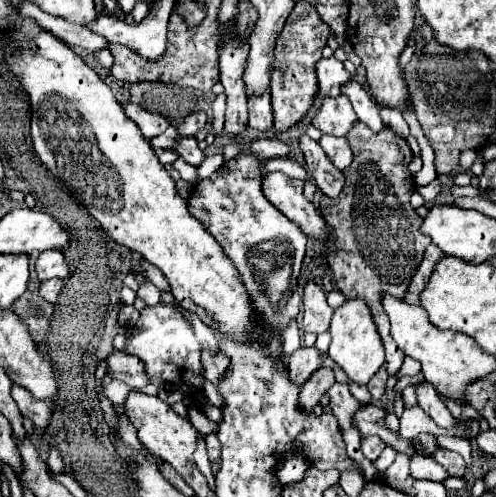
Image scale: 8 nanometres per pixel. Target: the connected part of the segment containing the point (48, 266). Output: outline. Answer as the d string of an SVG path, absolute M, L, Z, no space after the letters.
M44 251L40 253L40 257L36 259L36 273L40 281L46 279L64 279L68 277L68 265L64 261L64 255L60 251Z

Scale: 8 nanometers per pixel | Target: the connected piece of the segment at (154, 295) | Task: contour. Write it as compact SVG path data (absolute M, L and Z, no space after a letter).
M145 282L136 292L137 296L145 301L147 306L154 306L161 301L162 291L152 282Z

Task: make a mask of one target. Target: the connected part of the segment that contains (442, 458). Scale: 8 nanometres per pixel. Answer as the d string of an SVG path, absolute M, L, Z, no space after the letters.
M440 447L432 458L436 459L442 467L446 467L452 477L462 477L464 475L464 459L458 453L452 453L452 451Z

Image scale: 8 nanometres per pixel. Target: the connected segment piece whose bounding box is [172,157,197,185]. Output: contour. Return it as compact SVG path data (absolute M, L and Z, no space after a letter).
M179 157L172 164L173 168L177 170L185 181L190 185L194 185L197 179L197 168L186 163L182 157Z

